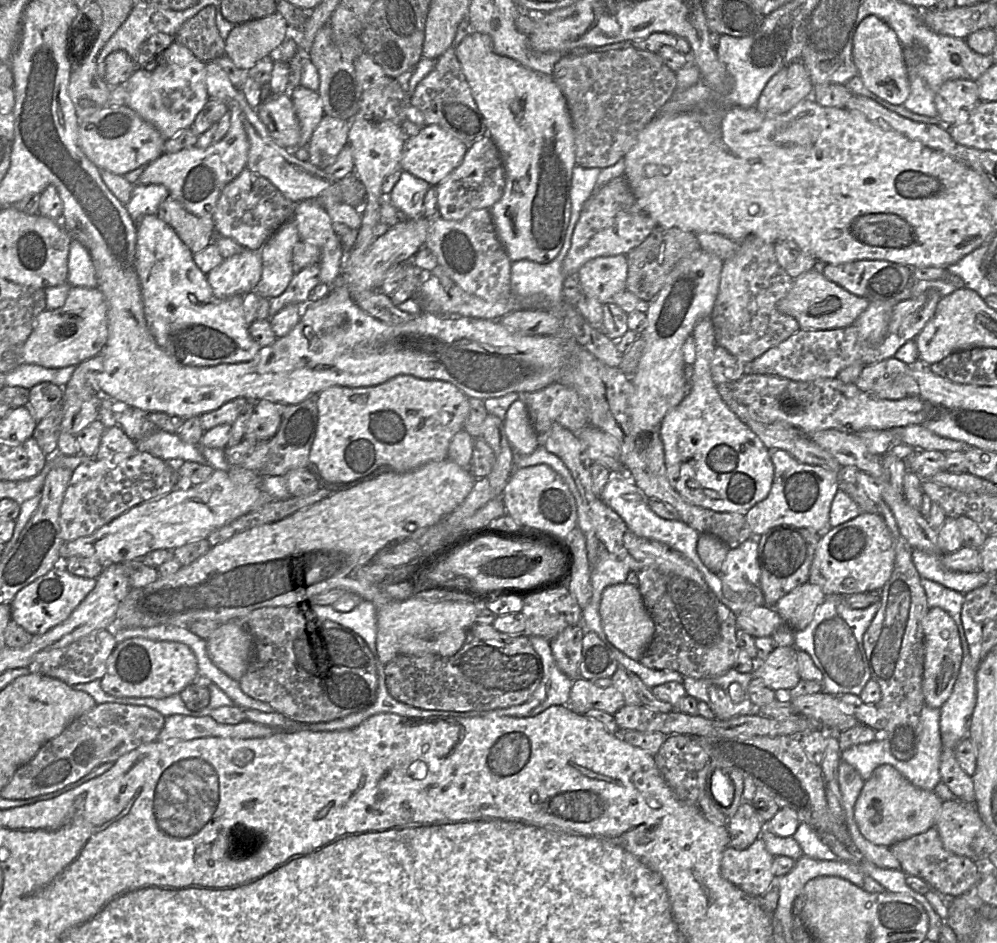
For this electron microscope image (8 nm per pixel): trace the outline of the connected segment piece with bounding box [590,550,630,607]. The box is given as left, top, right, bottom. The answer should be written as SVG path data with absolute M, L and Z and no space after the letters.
M602 550L591 567L591 587L595 607L600 606L601 595L607 586L625 583L629 567L620 559Z

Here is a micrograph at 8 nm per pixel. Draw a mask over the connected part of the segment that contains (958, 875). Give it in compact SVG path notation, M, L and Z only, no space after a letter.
M935 826L889 847L906 875L924 880L930 888L946 896L957 897L972 890L978 880L980 864L946 850Z

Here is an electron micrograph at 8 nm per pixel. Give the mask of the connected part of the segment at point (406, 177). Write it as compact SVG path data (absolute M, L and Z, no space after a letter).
M402 171L400 179L387 197L406 219L418 218L423 215L424 197L431 187L426 181Z

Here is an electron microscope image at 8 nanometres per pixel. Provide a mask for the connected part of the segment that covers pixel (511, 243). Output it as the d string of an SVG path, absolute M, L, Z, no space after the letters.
M467 34L455 52L472 96L485 119L487 135L499 149L504 163L504 192L489 209L497 235L512 262L549 263L564 244L571 215L570 186L576 162L574 131L566 100L552 75L534 71L514 59L496 54L489 34Z

